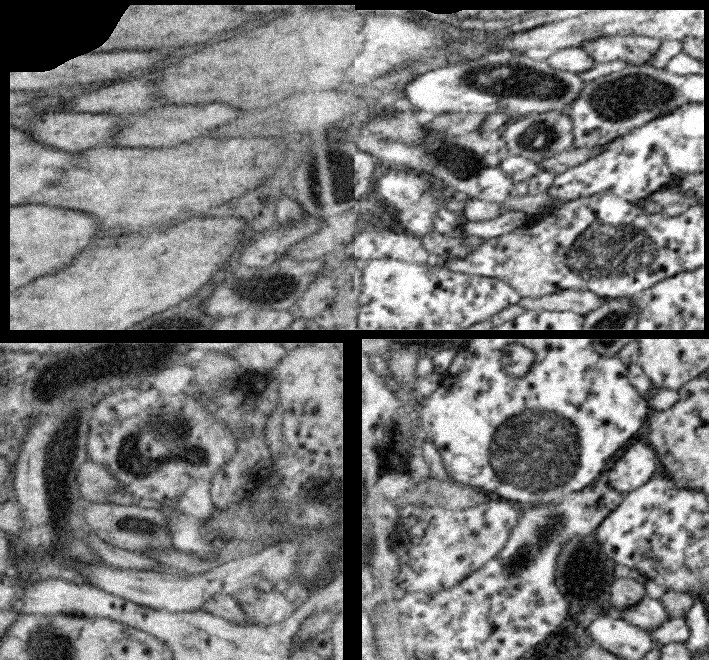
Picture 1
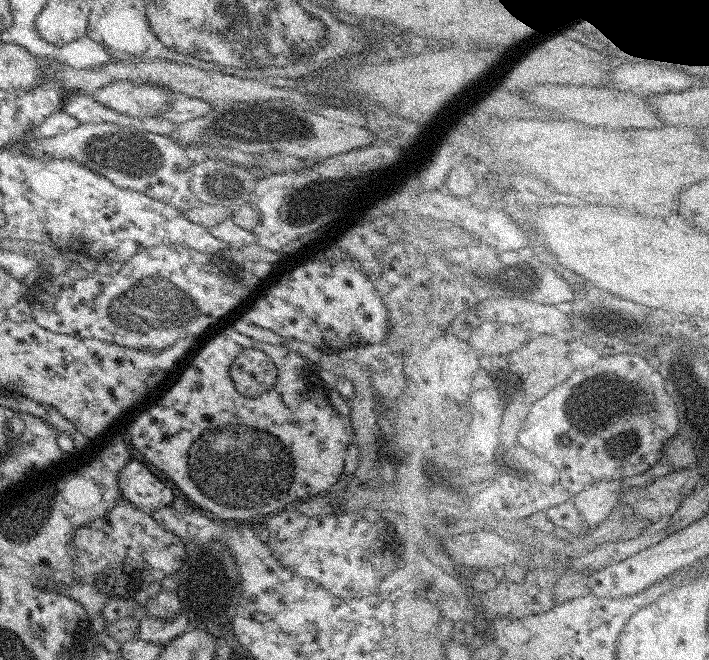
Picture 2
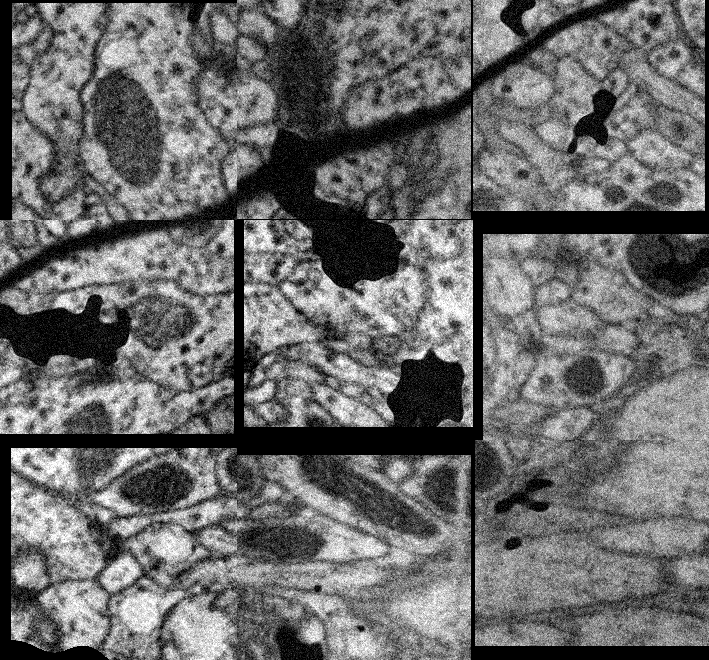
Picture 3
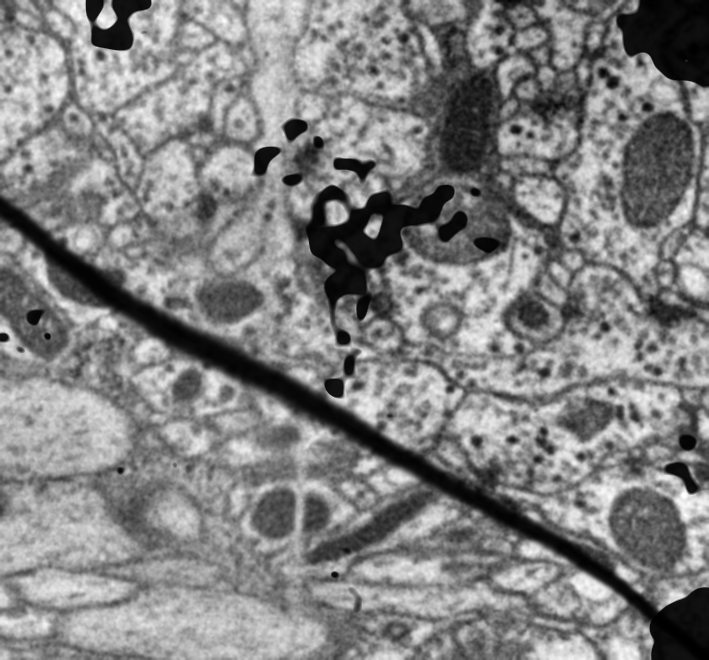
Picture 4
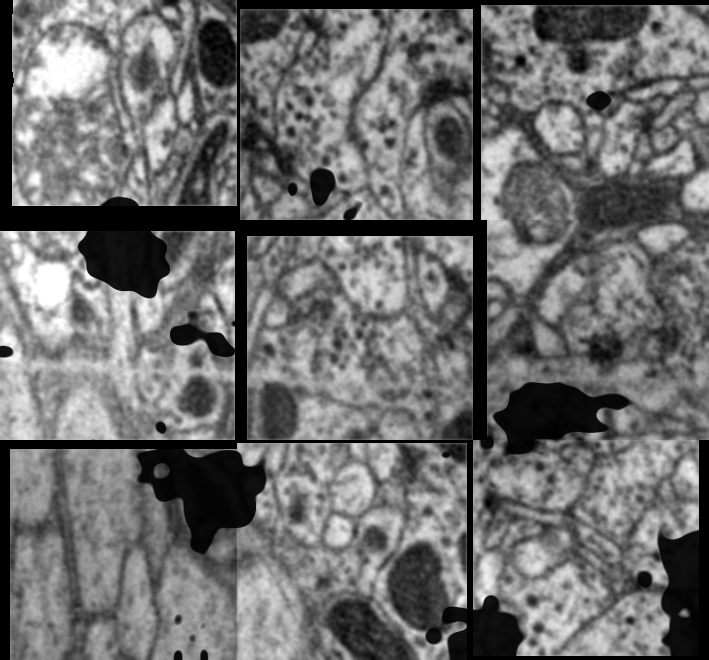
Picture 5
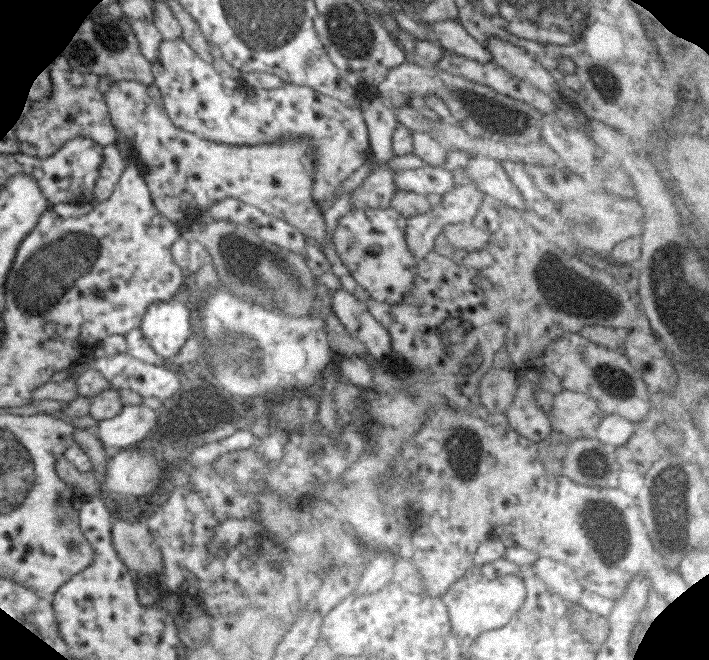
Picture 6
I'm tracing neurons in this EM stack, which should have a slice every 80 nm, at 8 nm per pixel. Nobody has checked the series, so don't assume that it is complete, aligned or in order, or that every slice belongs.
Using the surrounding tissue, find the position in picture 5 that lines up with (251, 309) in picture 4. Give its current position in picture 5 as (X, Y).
(461, 407)

